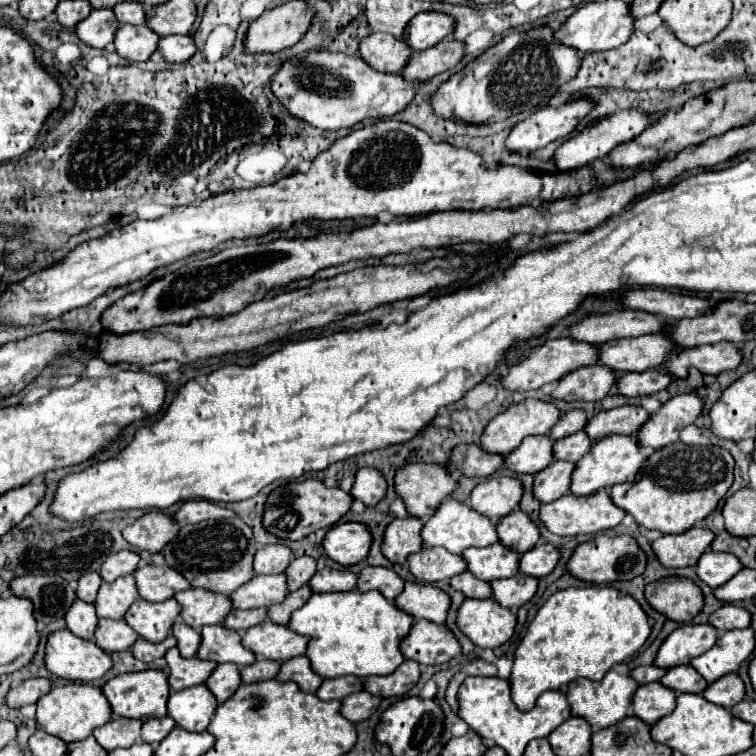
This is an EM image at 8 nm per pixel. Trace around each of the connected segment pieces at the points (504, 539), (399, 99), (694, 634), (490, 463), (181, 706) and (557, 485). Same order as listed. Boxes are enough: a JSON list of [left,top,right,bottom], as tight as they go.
[[497,509,541,555],[273,51,421,131],[655,625,717,669],[451,445,505,477],[167,683,219,733],[533,461,575,503]]

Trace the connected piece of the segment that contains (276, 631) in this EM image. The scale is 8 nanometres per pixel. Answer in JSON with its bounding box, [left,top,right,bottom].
[243,621,307,661]

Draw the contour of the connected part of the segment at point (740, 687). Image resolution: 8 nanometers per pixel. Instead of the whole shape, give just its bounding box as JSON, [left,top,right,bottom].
[703,673,745,709]

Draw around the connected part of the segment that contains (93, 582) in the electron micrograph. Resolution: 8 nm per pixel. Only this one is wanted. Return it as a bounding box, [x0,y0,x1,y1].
[77,573,103,603]

